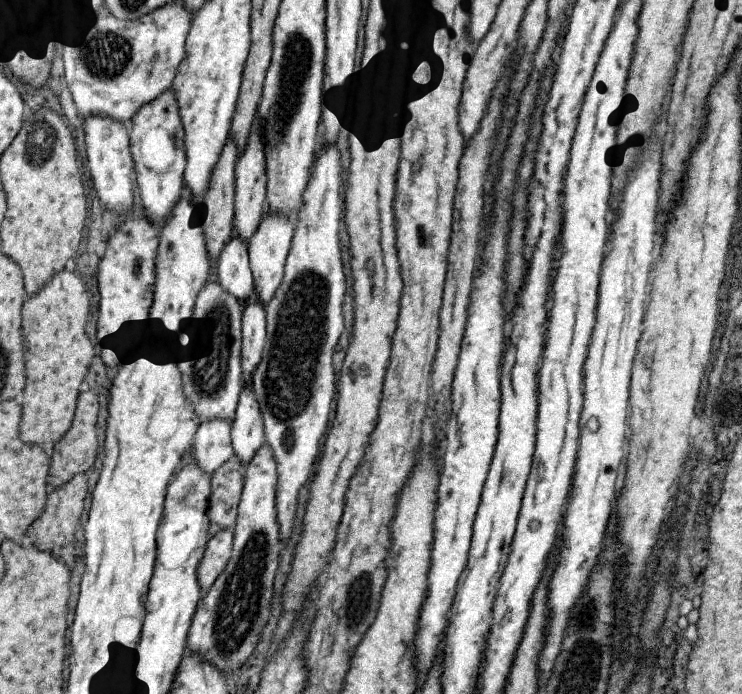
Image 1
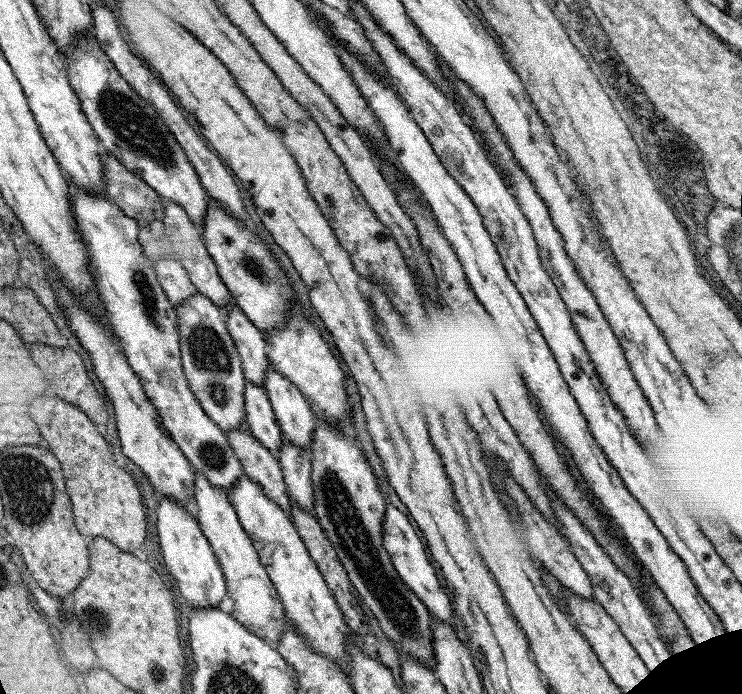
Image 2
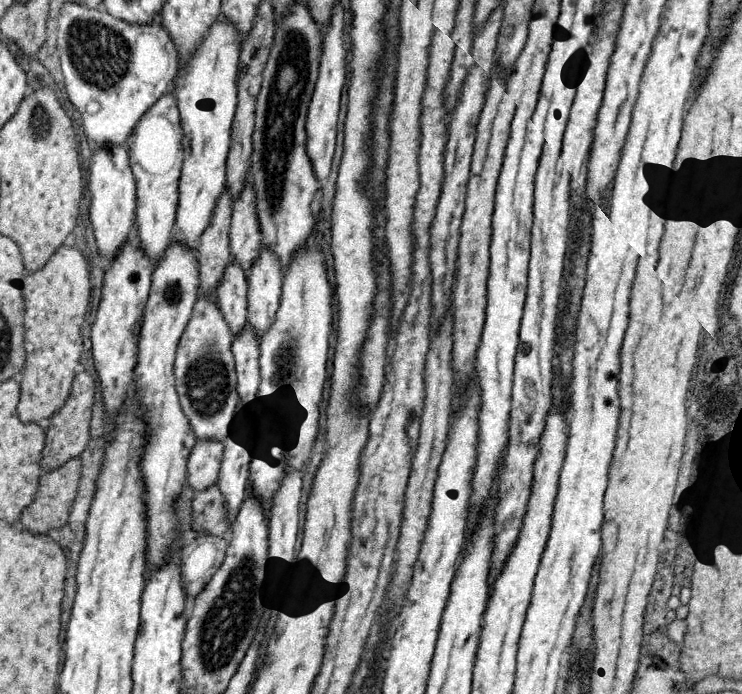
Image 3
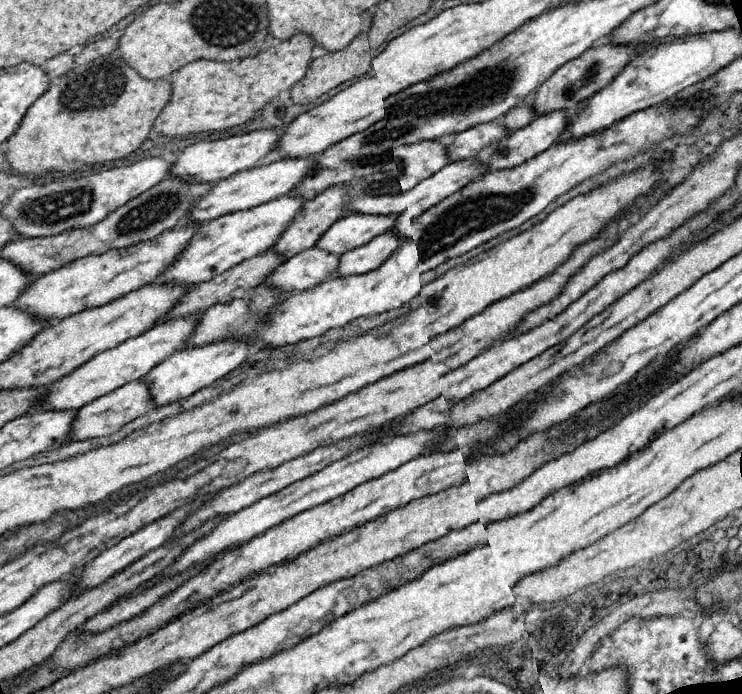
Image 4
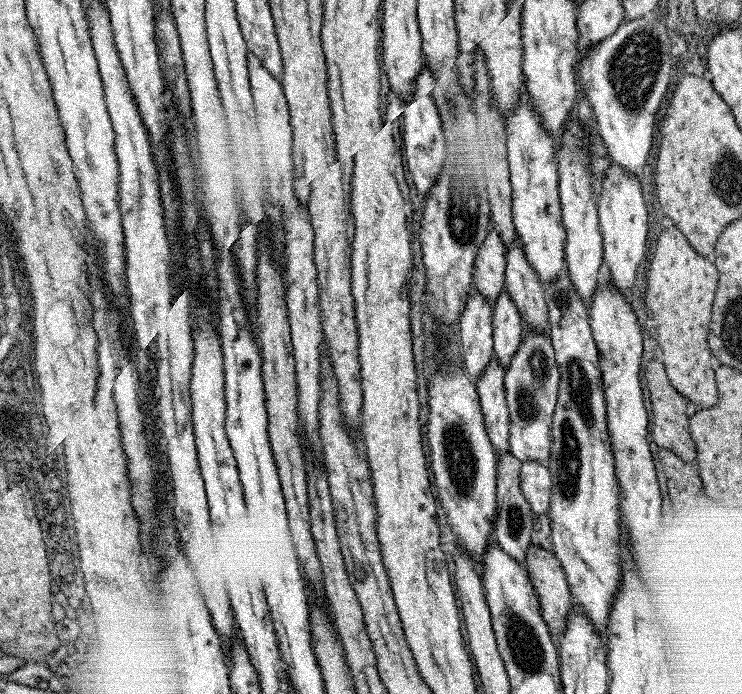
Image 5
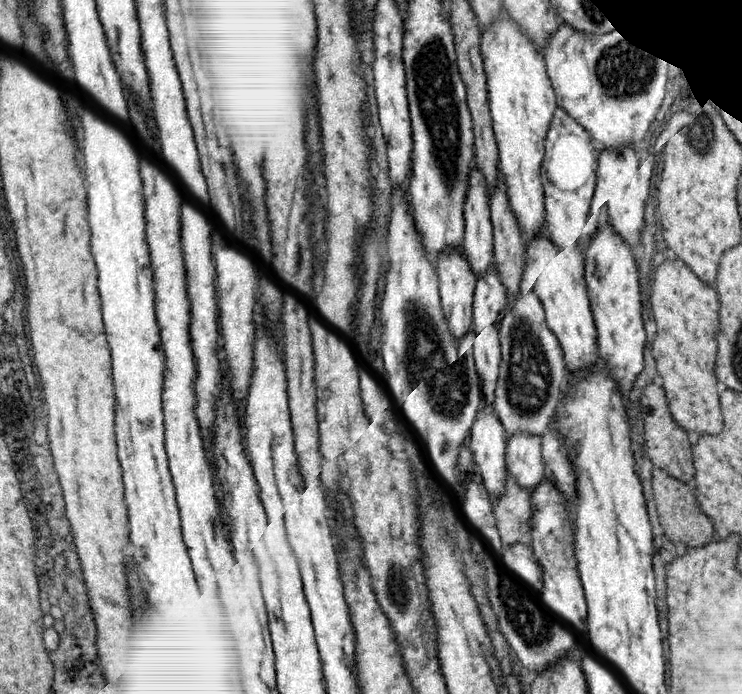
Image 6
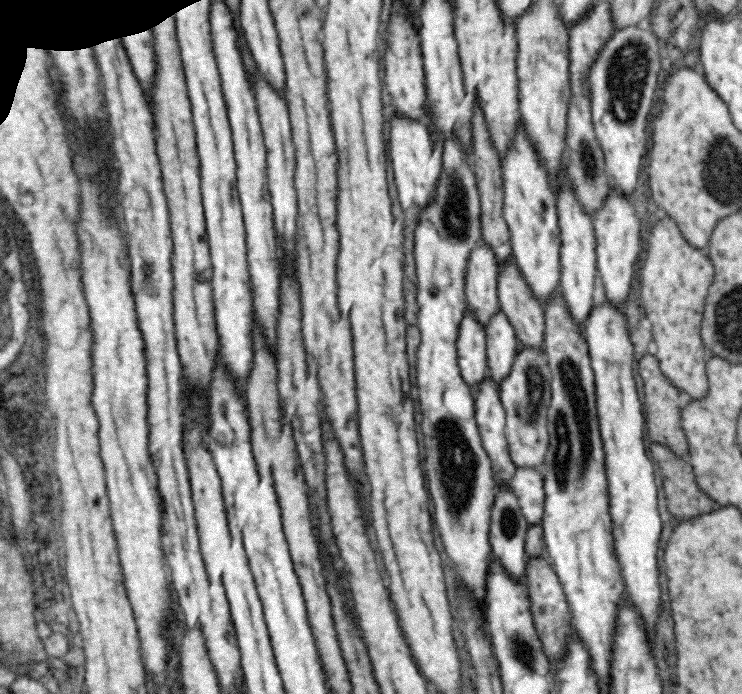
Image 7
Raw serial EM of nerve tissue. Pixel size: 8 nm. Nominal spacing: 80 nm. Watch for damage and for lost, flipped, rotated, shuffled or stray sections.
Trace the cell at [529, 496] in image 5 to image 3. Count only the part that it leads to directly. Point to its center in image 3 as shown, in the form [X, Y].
[203, 465]

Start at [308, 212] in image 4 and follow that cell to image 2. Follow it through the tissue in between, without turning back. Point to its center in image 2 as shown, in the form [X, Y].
[262, 464]

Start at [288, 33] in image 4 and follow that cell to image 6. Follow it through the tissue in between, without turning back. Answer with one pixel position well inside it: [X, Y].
[722, 489]

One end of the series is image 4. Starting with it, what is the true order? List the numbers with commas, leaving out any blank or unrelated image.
4, 7, 5, 2, 3, 6, 1

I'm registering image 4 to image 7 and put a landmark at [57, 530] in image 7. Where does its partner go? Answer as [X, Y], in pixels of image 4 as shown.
[639, 571]

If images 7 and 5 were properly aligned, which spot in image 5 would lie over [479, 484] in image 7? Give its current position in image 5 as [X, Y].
[483, 484]

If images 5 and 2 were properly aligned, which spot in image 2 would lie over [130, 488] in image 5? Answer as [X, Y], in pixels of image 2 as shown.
[548, 117]

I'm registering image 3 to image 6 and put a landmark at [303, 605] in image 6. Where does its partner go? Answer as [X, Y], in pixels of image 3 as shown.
[446, 613]

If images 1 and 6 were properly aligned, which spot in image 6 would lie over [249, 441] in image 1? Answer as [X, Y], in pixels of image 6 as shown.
[487, 446]

